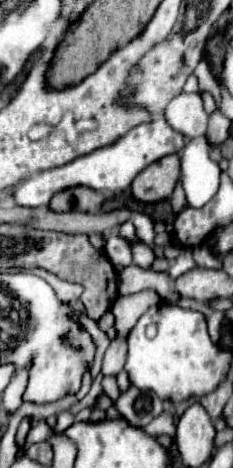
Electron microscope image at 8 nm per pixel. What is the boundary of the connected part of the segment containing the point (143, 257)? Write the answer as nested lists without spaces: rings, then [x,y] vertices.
[[[139,241],[129,243],[129,247],[131,247],[131,253],[133,253],[133,263],[139,265],[139,267],[143,267],[143,269],[149,269],[151,263],[153,263],[153,259],[155,259],[153,257],[153,249],[147,247],[147,245],[143,245],[143,243],[139,243]]]

